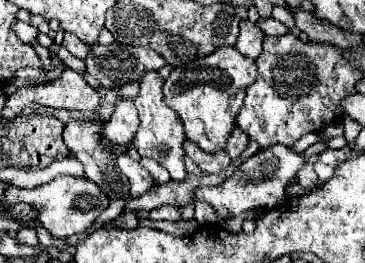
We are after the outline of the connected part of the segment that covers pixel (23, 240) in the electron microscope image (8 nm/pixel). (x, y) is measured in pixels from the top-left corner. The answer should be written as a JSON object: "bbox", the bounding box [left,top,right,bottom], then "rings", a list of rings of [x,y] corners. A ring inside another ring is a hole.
{"bbox":[16,228,38,246],"rings":[[[22,228],[22,230],[16,234],[16,242],[18,242],[18,244],[28,244],[28,246],[38,244],[36,230],[34,230],[34,228]]]}

